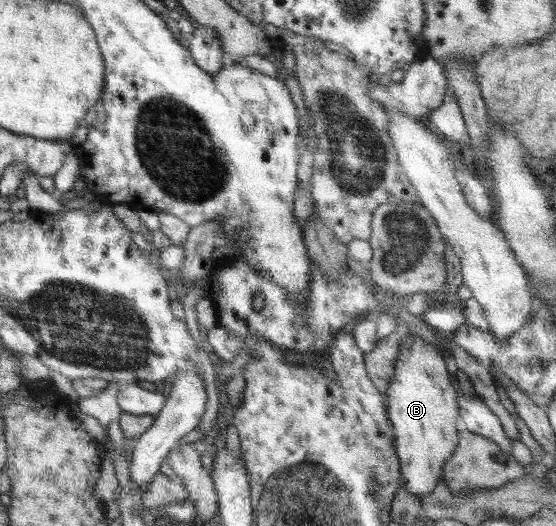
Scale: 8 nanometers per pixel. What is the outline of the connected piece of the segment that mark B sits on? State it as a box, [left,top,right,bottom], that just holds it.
[388,336,459,497]

